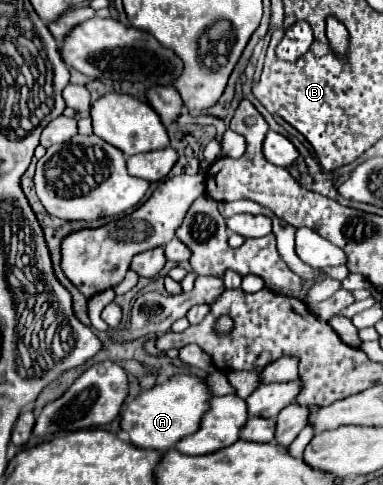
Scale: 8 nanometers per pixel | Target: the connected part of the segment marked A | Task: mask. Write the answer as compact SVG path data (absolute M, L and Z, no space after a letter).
M188 374L172 376L162 384L156 384L154 388L144 390L140 396L128 402L122 410L120 428L128 432L130 444L134 444L136 448L164 452L172 448L180 438L198 430L200 418L208 410L208 400L210 400L210 394L202 378L188 376Z

